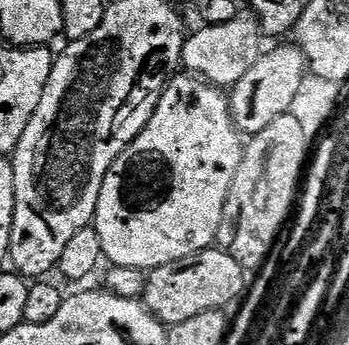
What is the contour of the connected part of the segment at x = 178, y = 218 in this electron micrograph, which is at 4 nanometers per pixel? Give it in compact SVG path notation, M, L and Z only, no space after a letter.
M175 74L163 87L161 98L153 110L153 118L133 138L131 145L113 162L101 194L93 226L101 234L104 257L117 267L144 270L160 268L189 258L216 243L223 221L229 186L243 161L244 137L235 124L228 93L207 83L202 76Z

